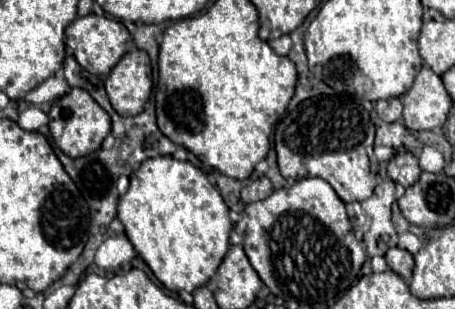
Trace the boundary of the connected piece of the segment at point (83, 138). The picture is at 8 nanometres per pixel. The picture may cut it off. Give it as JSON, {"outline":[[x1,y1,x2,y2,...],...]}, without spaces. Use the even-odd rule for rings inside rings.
{"outline":[[73,88,67,96,61,96,49,110,49,130,55,144,71,158,87,156,99,150,105,136,111,132,109,114,91,98,91,94,83,88]]}

